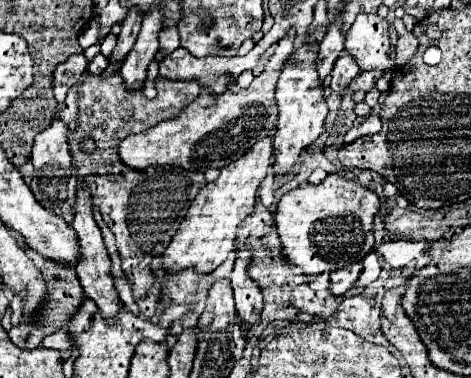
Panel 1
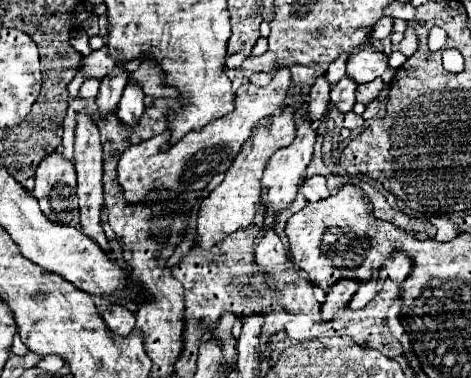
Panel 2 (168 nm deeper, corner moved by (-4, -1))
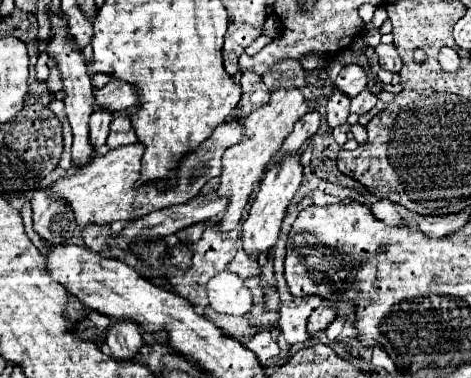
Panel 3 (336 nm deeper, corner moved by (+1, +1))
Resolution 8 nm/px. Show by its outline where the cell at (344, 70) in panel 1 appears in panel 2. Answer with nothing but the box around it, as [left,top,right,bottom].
[330,77,356,113]

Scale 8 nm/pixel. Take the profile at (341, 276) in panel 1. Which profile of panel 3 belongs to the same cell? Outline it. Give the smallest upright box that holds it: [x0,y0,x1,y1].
[307,305,337,335]

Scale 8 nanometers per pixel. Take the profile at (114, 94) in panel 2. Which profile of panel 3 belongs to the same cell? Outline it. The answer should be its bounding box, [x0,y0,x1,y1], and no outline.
[89,107,115,149]

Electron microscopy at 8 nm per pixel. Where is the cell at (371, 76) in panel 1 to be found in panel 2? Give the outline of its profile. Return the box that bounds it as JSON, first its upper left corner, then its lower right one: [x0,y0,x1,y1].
[356,79,384,105]

